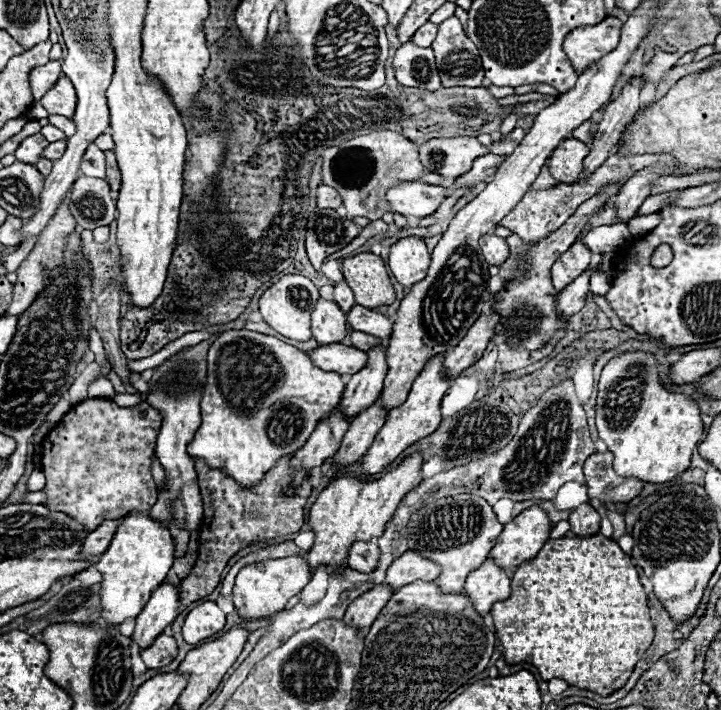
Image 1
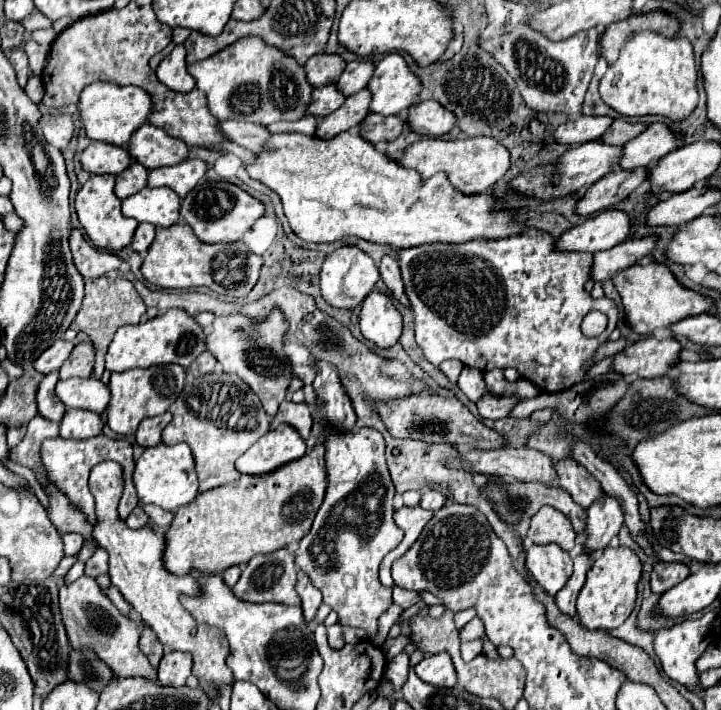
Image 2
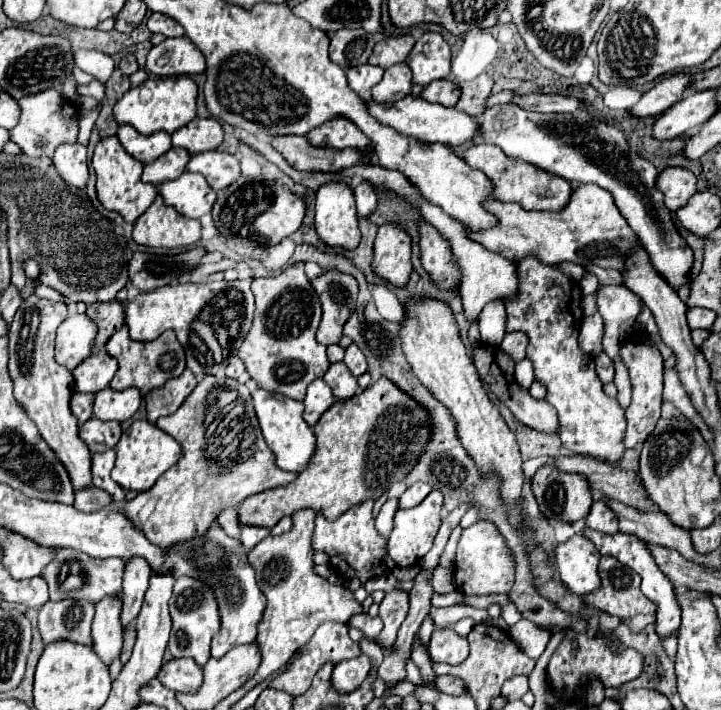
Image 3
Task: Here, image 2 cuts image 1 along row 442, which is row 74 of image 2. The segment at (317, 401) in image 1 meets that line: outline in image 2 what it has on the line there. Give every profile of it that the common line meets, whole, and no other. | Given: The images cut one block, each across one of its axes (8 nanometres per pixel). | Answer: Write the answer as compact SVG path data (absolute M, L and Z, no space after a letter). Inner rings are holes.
M242 38L236 44L214 54L212 58L194 62L192 66L188 66L188 72L196 80L196 88L206 94L208 108L216 120L242 120L242 122L268 126L278 120L304 118L304 112L310 104L312 86L306 82L304 68L298 66L290 56L286 56L276 46L264 44L262 38Z

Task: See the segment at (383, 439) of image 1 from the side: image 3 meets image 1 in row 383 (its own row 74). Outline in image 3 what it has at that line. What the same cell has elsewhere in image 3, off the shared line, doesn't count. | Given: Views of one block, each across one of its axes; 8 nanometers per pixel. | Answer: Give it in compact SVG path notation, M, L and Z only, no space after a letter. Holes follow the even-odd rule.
M424 32L406 58L414 72L414 84L428 86L432 80L450 76L450 46L438 32Z

